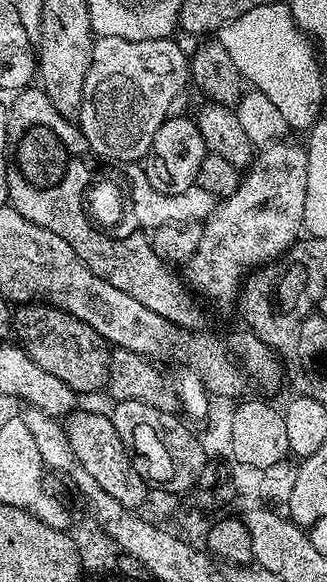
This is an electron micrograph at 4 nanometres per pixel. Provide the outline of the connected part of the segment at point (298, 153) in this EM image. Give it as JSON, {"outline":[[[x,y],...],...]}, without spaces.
{"outline":[[[282,139],[279,141],[273,142],[271,145],[264,146],[256,154],[255,160],[248,169],[244,170],[243,176],[241,178],[241,185],[234,191],[231,196],[224,198],[214,208],[212,217],[208,218],[201,225],[202,229],[202,238],[199,242],[199,247],[195,251],[192,258],[184,262],[183,272],[184,280],[187,282],[188,288],[192,289],[194,294],[206,297],[213,305],[218,305],[221,309],[229,309],[238,304],[242,288],[245,283],[245,278],[249,276],[250,273],[255,269],[260,269],[263,265],[268,265],[270,263],[276,262],[278,259],[284,258],[285,254],[289,252],[289,248],[297,244],[299,238],[303,233],[303,223],[304,223],[304,203],[306,202],[306,192],[307,192],[307,149],[304,144],[299,143],[296,145],[295,142],[289,141],[290,139]]]}

